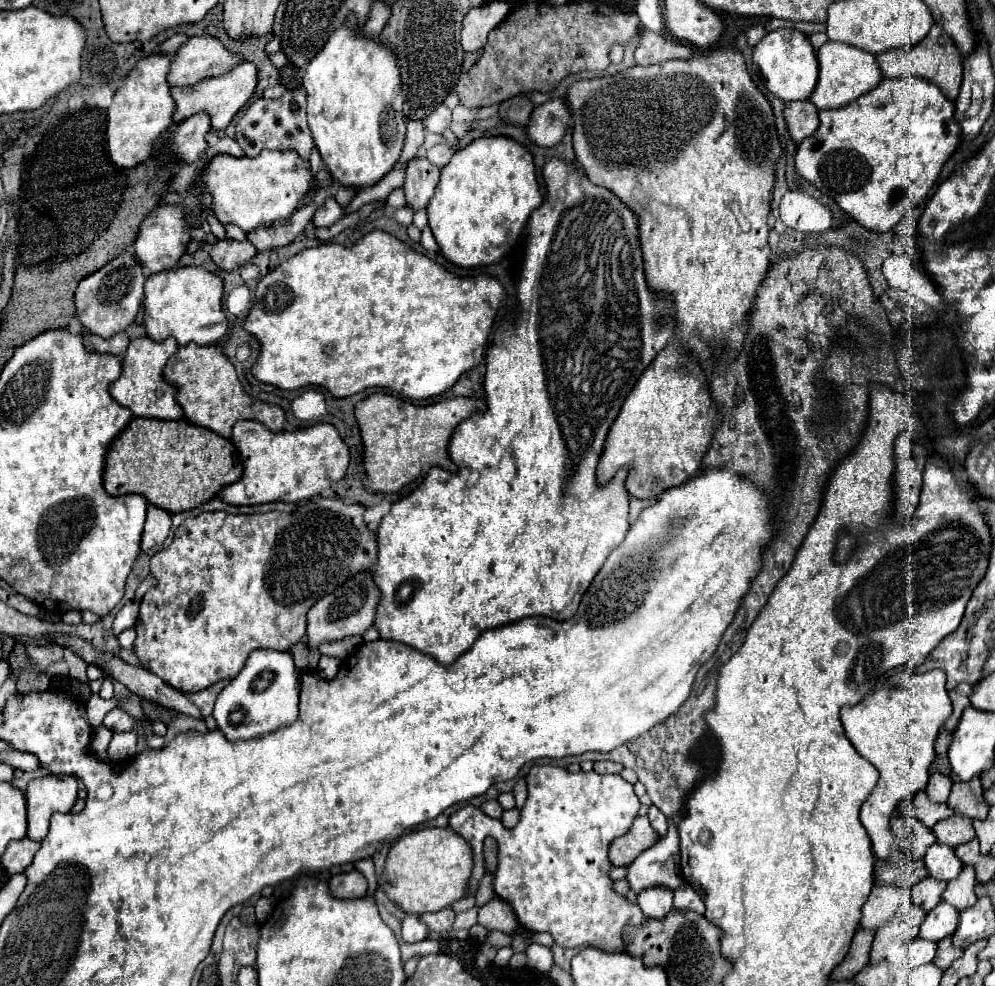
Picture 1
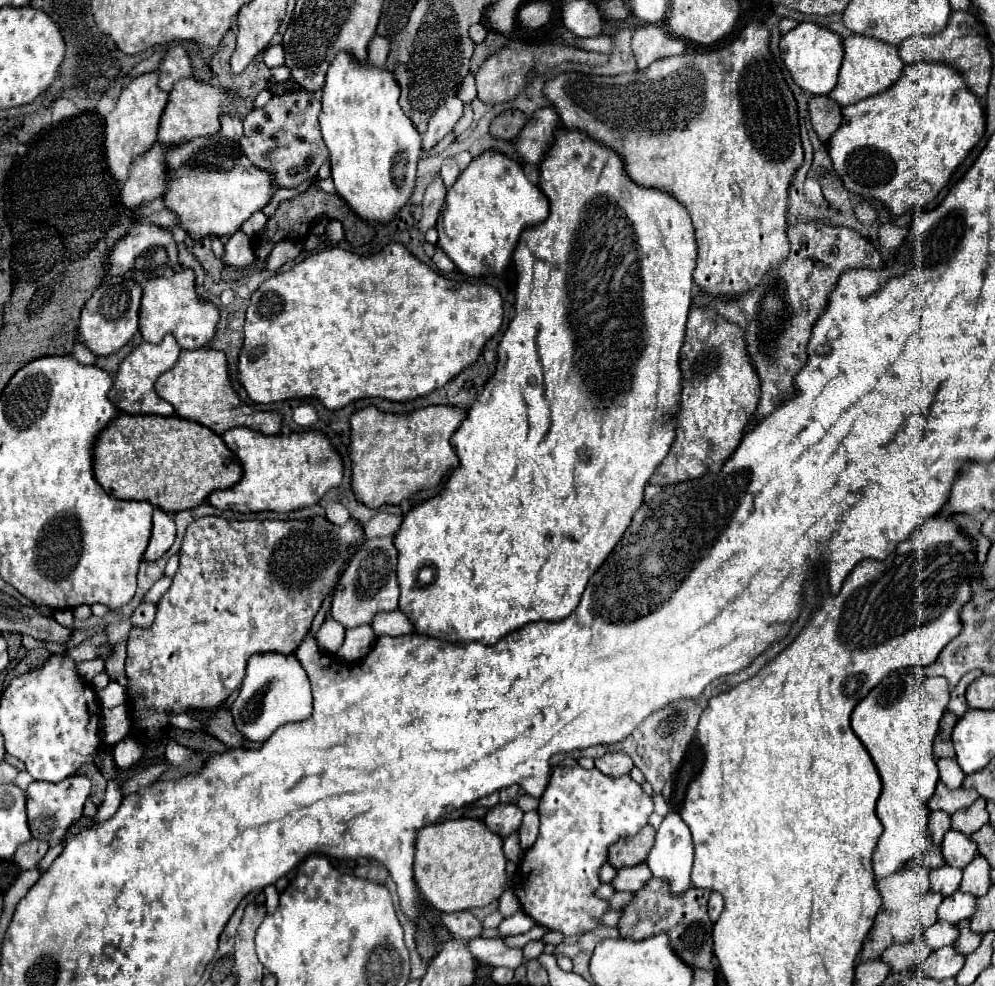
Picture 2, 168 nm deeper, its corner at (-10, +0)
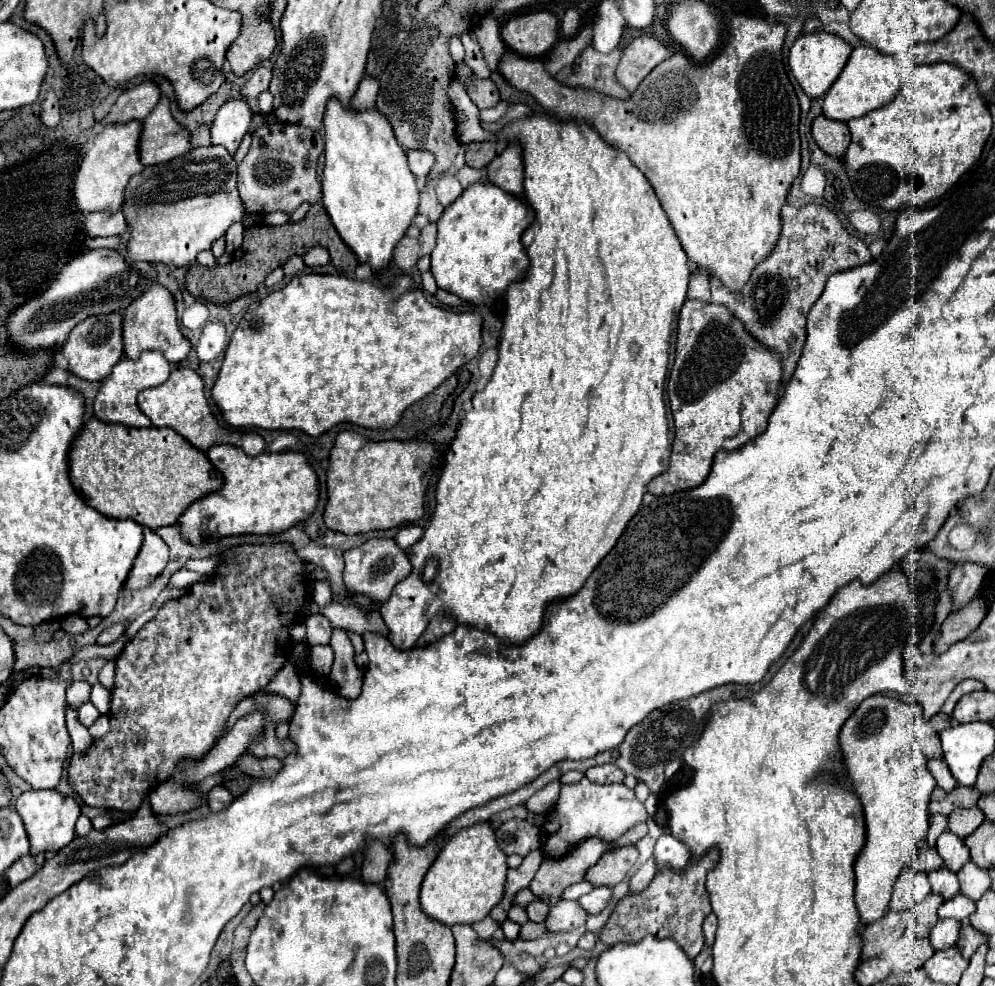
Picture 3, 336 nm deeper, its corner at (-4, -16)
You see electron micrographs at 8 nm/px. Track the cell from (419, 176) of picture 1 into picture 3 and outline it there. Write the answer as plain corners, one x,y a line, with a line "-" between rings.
430,222
428,226
422,228
418,242
420,242
420,256
430,254
434,250
434,244
436,244
436,222

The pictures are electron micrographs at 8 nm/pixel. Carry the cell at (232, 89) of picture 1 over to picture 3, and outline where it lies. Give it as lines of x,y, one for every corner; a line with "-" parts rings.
162,96
158,106
142,120
140,160
144,166
162,164
192,150
190,130
178,124
170,112
170,98

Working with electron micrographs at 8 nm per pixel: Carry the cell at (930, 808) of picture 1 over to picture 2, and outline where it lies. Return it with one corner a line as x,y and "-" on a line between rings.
938,782
932,802
928,806
930,806
930,810
944,810
948,814
954,814
960,808
972,806
976,798
978,798
978,792
974,792
974,790
966,790
966,788
950,790
942,782

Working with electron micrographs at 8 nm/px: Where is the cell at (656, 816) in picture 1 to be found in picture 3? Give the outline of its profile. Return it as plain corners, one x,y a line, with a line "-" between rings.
674,836
658,838
652,856
654,856
656,868
670,868
676,872
682,872
690,860
688,848
684,848
684,844
680,844
680,840
676,840

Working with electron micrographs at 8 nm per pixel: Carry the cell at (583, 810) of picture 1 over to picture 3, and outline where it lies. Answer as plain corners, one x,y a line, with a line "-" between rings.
582,778
578,784
562,784
560,796
556,804
546,812
544,824
540,828
542,854
552,860
566,858
572,848
588,838
600,838
606,844
614,844
640,822
646,822
644,804
638,802
634,790
628,790
624,784
598,786
588,778

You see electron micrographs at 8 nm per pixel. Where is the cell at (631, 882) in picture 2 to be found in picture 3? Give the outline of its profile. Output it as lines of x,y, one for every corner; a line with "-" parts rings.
600,886
600,888
594,888
590,894
582,896
582,898
578,900
578,904
580,904
588,914
600,914
600,912
606,908
606,904
610,902
610,898
612,898
612,890

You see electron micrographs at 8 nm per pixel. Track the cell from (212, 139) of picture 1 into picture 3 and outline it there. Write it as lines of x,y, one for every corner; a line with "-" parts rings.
230,100
224,104
212,122
212,144
224,146
230,154
236,154
242,136
250,128
252,108
244,100

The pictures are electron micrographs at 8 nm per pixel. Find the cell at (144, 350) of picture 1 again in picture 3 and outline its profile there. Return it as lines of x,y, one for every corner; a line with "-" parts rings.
144,352
140,356
140,360
136,360
136,362
122,360
120,364
116,364
112,374
102,382
100,392
94,400
94,416
108,424
124,424
124,426
134,426
134,428
152,426
148,416
138,408
136,398
142,390
164,384
168,380
168,376
170,376
170,362
160,352

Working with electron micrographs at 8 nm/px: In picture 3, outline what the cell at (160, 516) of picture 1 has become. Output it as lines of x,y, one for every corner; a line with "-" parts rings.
144,528
144,544
132,566
132,572
128,574
128,580
124,582
124,588
136,590
150,586
154,578
164,570
166,562
168,546
164,544
164,540
160,540
160,536
154,530

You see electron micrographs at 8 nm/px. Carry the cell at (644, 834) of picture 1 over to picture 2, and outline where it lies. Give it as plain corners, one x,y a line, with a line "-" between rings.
646,824
638,834
626,838
626,840
618,840
618,844
610,846
608,852
608,862
618,870
624,866
636,866
642,864
654,844
654,834
656,830

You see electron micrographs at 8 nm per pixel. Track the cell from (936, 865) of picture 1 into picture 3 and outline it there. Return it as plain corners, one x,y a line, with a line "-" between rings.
944,832
938,838
936,850
944,860
944,868
948,868
950,872
958,872
970,860
970,852
964,846
964,840
960,840
958,836
952,836
952,832

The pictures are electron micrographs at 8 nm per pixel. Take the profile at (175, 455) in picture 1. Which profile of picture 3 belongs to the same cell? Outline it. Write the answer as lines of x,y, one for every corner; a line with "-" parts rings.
90,420
70,448
70,480
82,500
94,510
116,520
134,520
150,530
178,524
184,510
196,500
218,492
224,486
222,474
208,456
170,428
128,428

